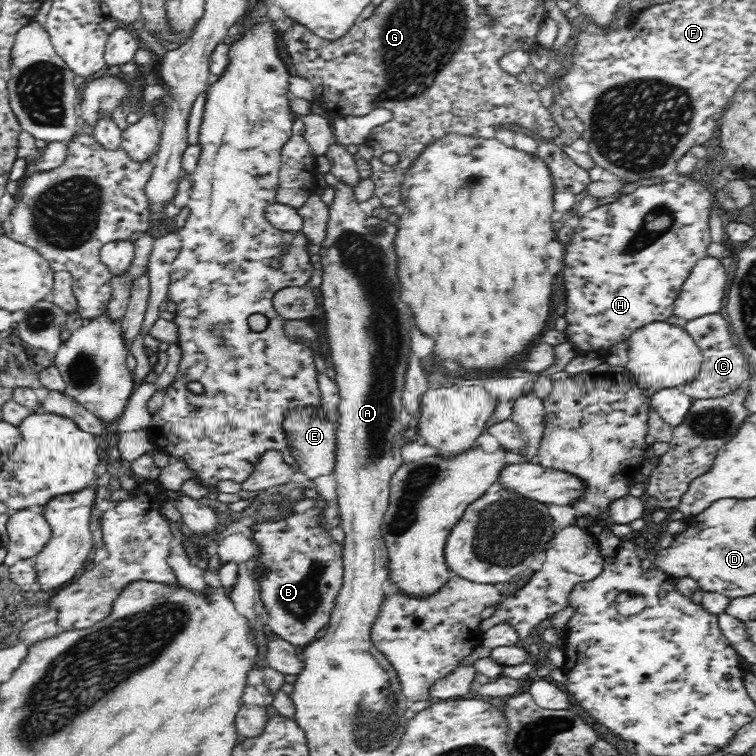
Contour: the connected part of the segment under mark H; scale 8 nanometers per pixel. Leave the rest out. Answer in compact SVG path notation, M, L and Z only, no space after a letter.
M680 175L676 180L664 181L663 183L653 184L650 186L640 186L634 192L621 196L612 202L612 204L606 204L605 206L598 206L594 209L586 212L579 217L579 225L575 228L573 238L570 243L566 244L566 250L563 254L563 279L565 285L565 318L567 320L567 328L565 333L569 337L569 342L573 344L574 348L580 351L580 353L586 353L588 351L602 351L610 349L614 344L628 341L628 338L636 331L650 324L650 322L662 322L667 318L673 316L674 301L680 292L682 284L693 266L700 260L707 256L706 250L712 242L710 238L710 226L708 220L710 220L710 210L715 208L715 196L710 193L710 190L706 185L702 185L700 181L692 179L689 175Z

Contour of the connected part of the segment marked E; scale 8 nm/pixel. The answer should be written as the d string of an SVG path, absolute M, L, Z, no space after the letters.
M298 407L285 412L282 421L283 433L287 445L291 448L298 470L310 480L333 472L335 467L335 450L337 447L337 424L332 423L320 407Z

